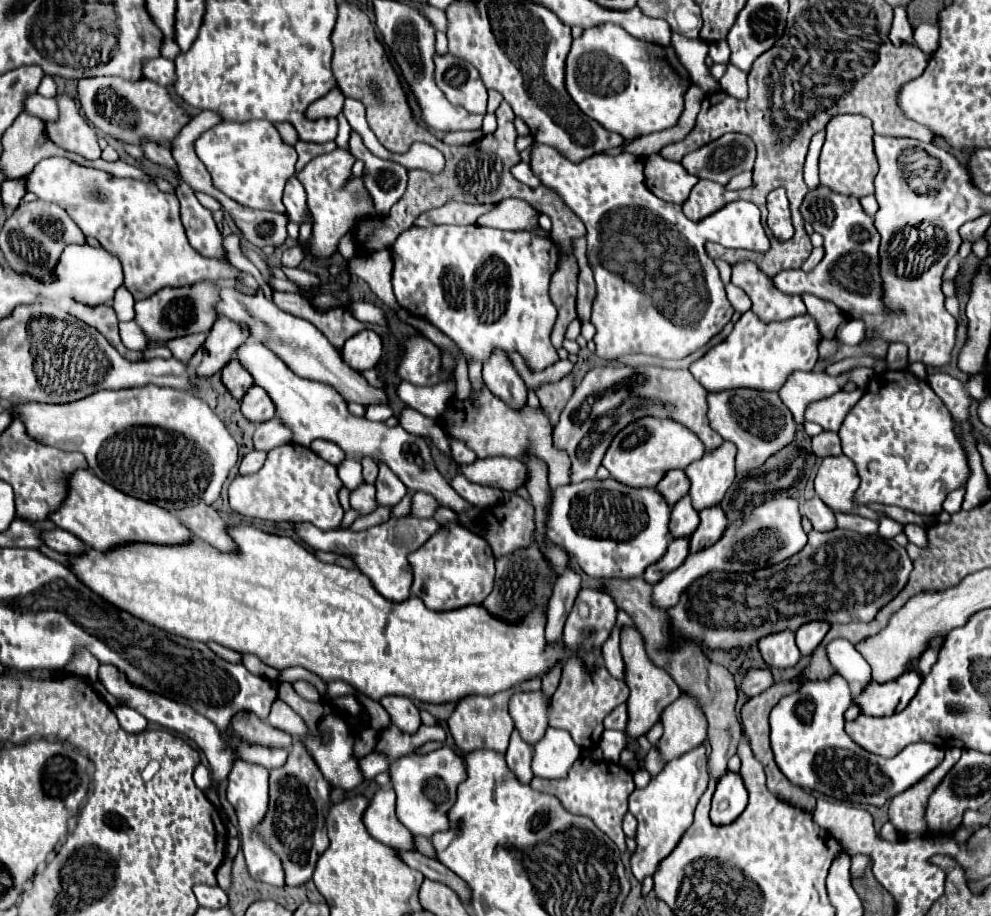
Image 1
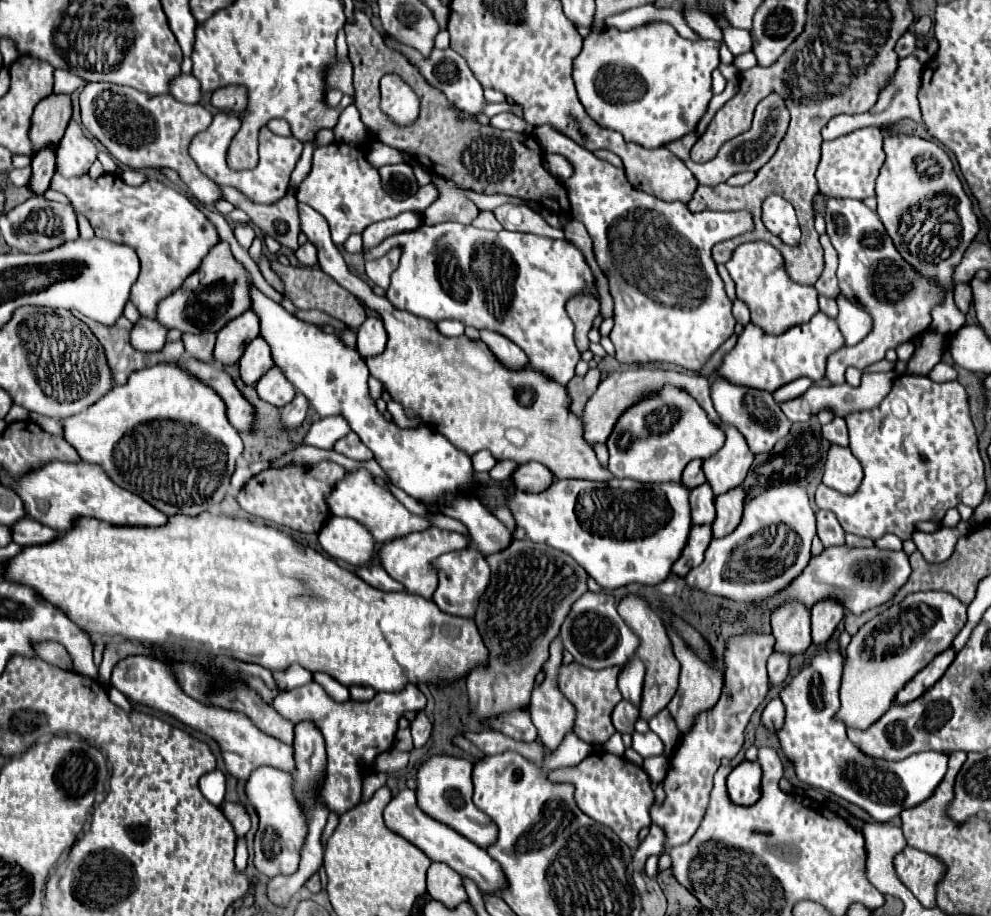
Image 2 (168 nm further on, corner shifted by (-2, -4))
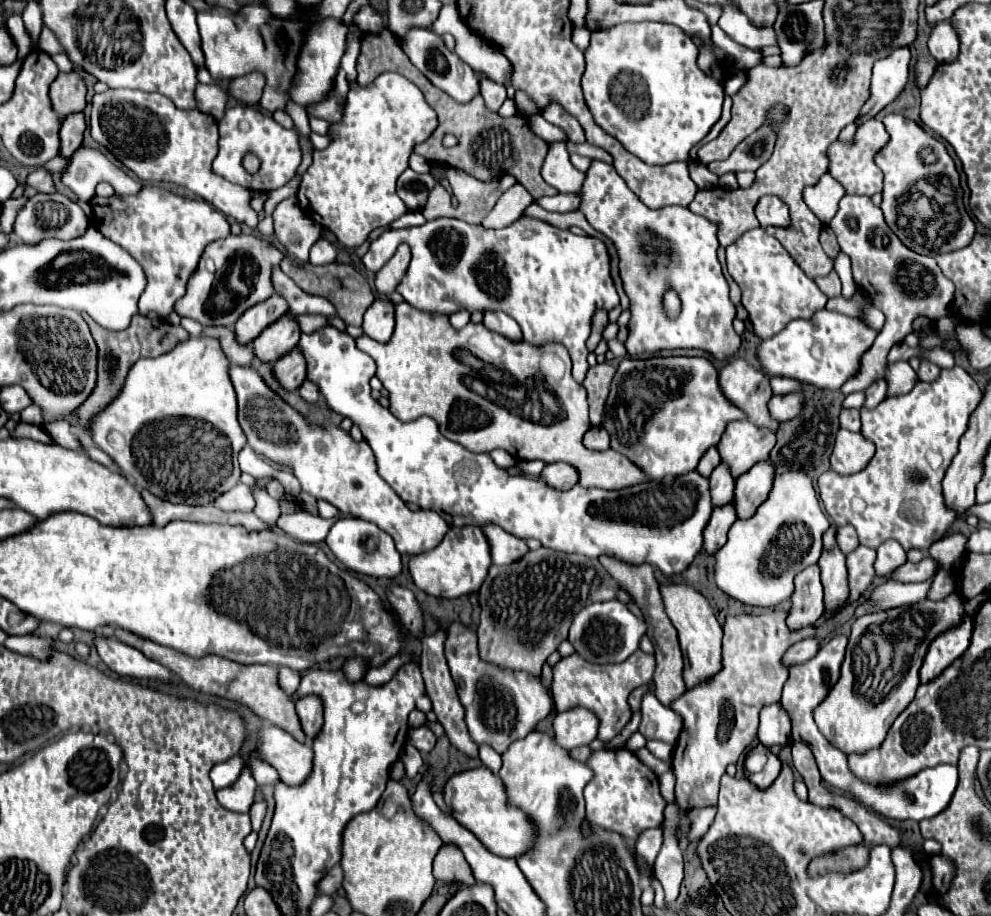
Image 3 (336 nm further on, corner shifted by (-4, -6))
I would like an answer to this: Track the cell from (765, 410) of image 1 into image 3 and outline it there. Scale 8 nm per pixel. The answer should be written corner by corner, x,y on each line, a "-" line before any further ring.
735,357
731,363
719,369
719,385
723,393
727,393
727,399
749,413
751,423
777,429
779,423
767,415
767,399
771,399
773,391
765,373
761,373
745,359

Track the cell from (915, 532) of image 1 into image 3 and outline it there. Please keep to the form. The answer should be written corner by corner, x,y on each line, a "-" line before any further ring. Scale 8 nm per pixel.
949,535
935,541
929,553
941,563
939,569
949,569
955,559
959,559
965,551
965,537
963,535

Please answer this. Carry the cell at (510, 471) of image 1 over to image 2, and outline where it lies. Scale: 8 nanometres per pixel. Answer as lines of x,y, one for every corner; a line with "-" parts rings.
541,463
519,465
513,471
511,479
513,479
515,489
525,491
525,493
541,493
541,491
545,491
553,483
553,475

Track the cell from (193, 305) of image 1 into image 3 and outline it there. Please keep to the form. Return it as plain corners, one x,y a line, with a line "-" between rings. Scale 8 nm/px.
255,233
229,235
227,239
219,239
211,243
195,273
187,283
187,293
175,303
175,311
181,317
191,317
201,325
225,325
233,327
235,321
255,303
265,301
275,293
271,283
271,273
279,267
283,253

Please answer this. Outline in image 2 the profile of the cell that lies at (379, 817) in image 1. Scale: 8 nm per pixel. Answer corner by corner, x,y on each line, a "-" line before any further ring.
409,789
399,791
389,805
383,811
383,819
385,819
385,827
397,835
401,835
403,839
407,839
409,843
413,843
415,847
419,847
431,861
439,861
439,863
447,863
451,869
455,869
457,873
473,879
477,883
477,887
485,893
495,893
497,889
501,889
505,885
505,879
501,877
501,869
497,869
497,863
477,845
473,845
469,839
457,835
457,831
433,821
431,817
425,817
425,813
419,813
417,803
415,803
415,793

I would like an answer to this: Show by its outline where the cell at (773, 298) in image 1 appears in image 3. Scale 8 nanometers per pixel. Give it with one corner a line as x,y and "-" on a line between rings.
763,227
747,231
727,247
727,269
741,287
741,303
747,309
749,321
759,339
771,339
793,319
811,317
815,311
823,309
829,299
791,259
783,245
763,231

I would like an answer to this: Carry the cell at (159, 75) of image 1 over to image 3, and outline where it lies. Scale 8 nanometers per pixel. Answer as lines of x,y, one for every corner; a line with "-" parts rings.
197,85
195,91
199,109
207,115
213,115
217,121
223,119
225,115
225,107
229,103
229,93
225,89
221,89
219,85

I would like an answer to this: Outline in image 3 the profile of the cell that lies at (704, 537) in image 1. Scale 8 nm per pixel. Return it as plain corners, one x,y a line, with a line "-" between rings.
771,459
755,463
747,473
739,475
739,483
735,487
735,509
739,519
751,517
757,507
769,497
773,489
775,465

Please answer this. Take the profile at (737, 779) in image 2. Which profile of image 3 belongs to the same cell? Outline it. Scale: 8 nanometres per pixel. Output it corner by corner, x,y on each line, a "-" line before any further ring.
765,749
765,753
767,753
767,763
765,763
765,767
763,767
759,773
747,773
747,779
755,781
757,787
769,787
769,785
775,781
775,777
779,775
779,771
781,771
781,761
779,761
779,757
777,757
775,753
771,753
769,749

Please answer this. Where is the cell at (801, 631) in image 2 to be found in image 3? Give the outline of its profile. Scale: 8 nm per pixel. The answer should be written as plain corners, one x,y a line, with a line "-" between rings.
809,565
795,577
793,605
789,611
789,627
807,627
825,613
823,585
819,579
819,567

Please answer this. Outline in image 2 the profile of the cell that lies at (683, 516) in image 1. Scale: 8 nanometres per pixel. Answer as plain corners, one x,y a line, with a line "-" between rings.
709,483
693,489
689,495
691,505
691,521
693,525
711,525
713,523
713,493

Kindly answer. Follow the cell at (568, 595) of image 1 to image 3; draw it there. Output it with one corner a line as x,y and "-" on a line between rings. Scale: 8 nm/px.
577,707
565,713
557,713
553,721
553,729
557,743
565,749
573,749
573,747
589,745
593,739
597,739
599,719
595,713

